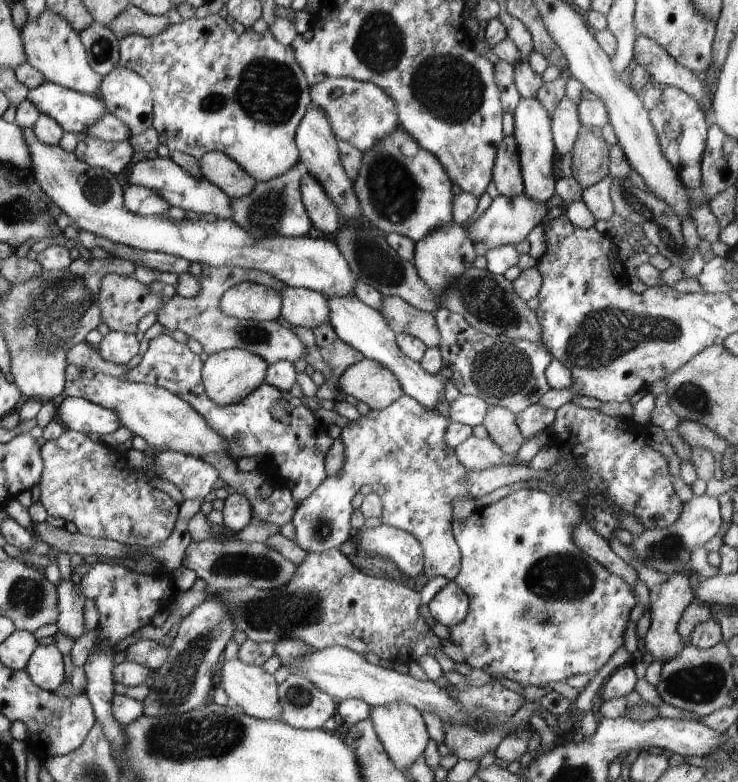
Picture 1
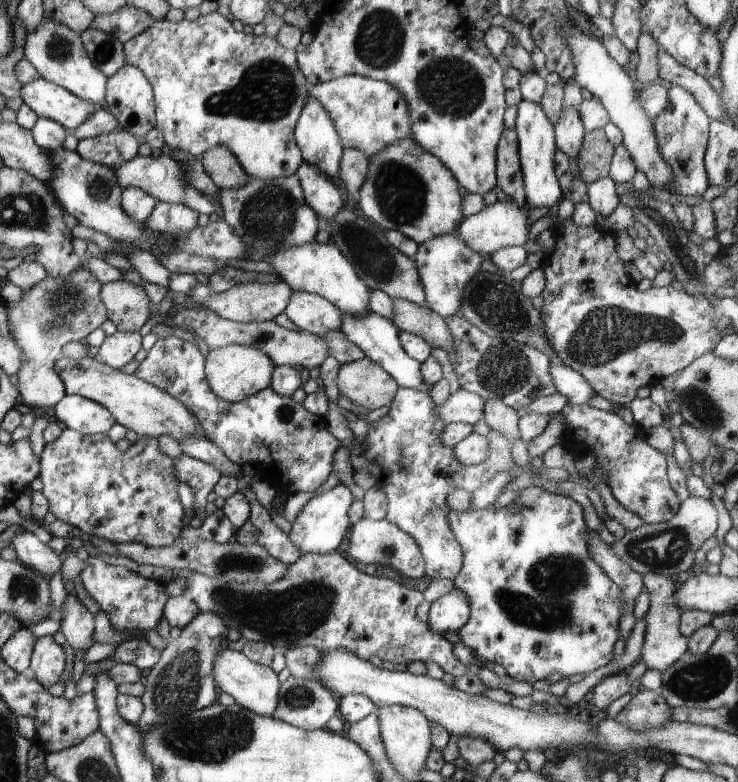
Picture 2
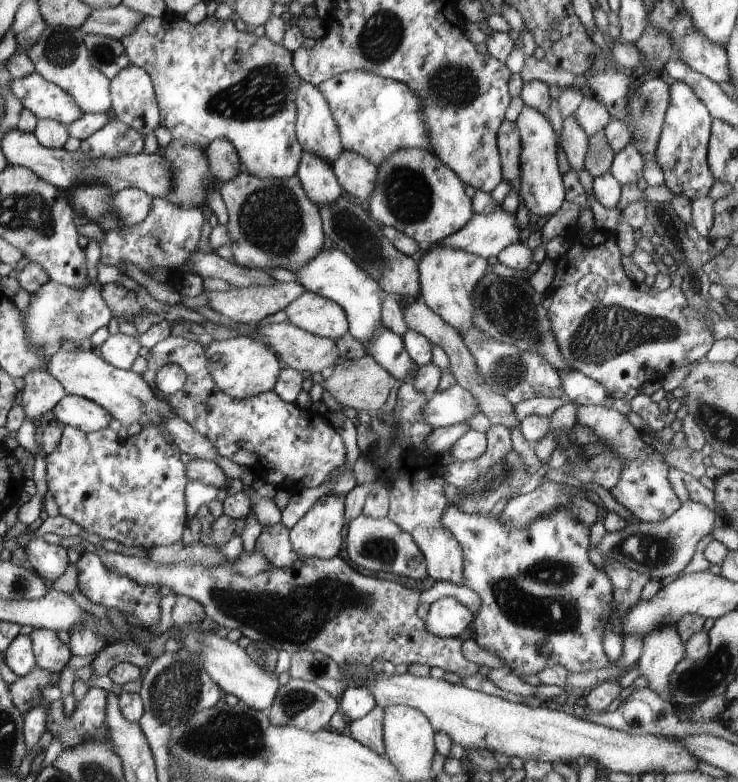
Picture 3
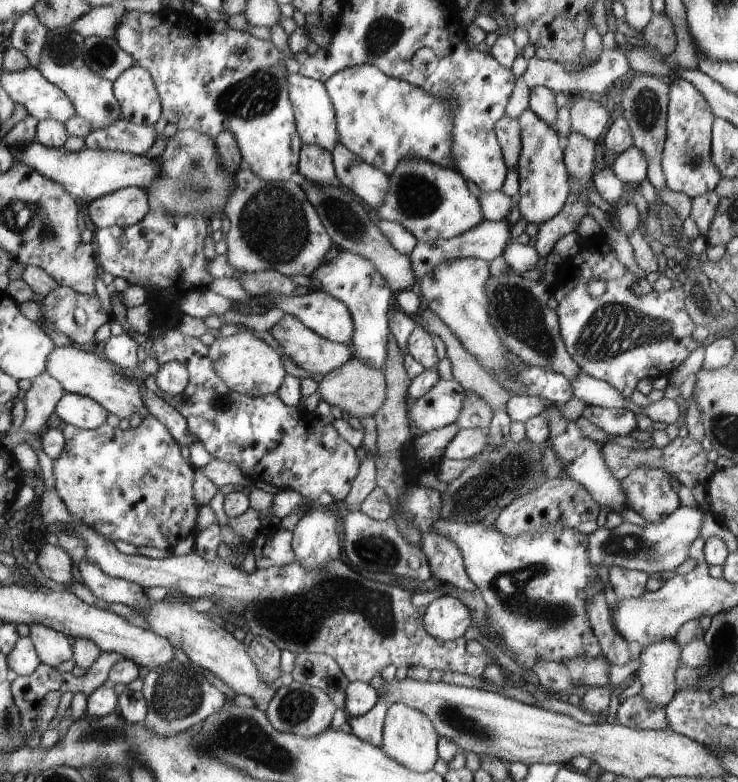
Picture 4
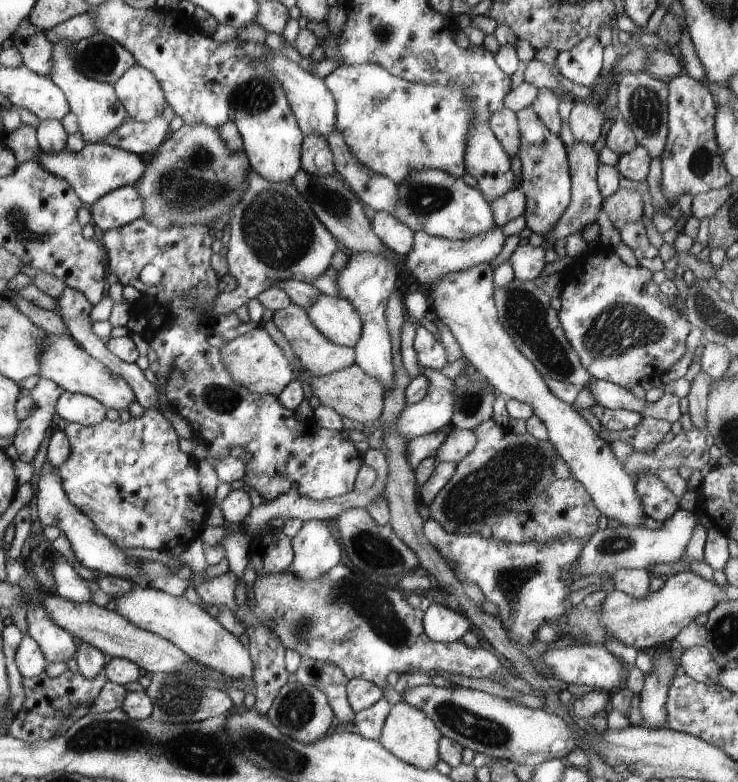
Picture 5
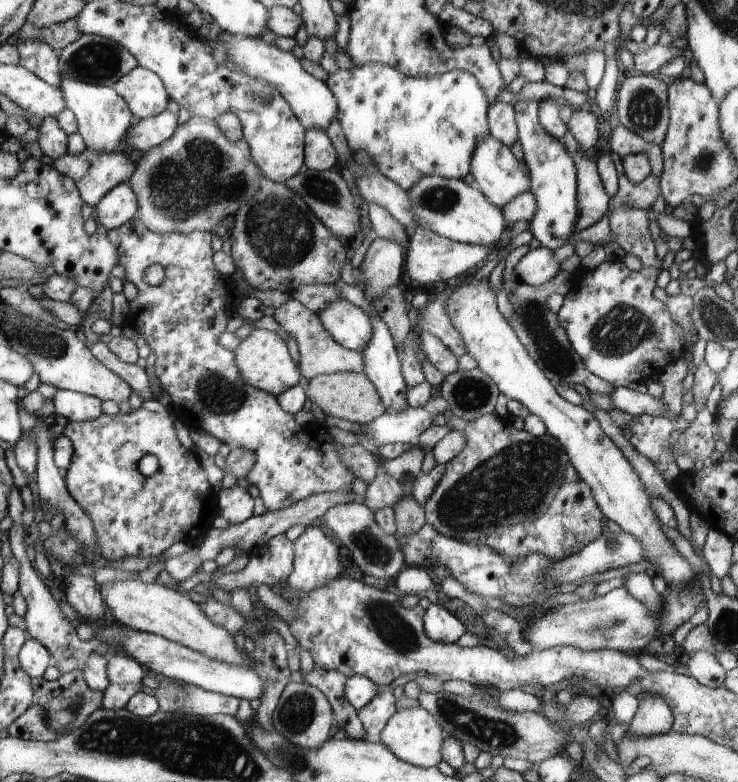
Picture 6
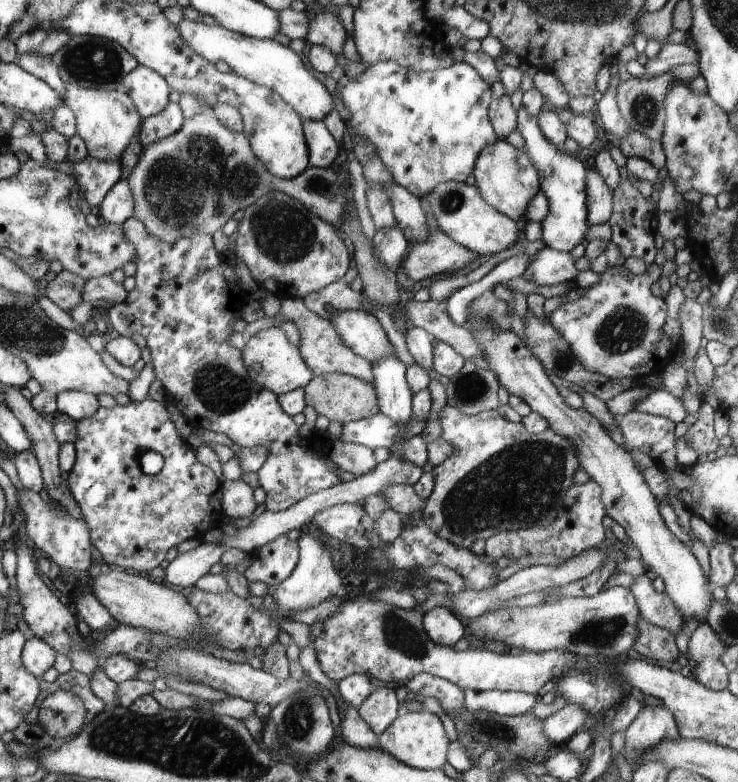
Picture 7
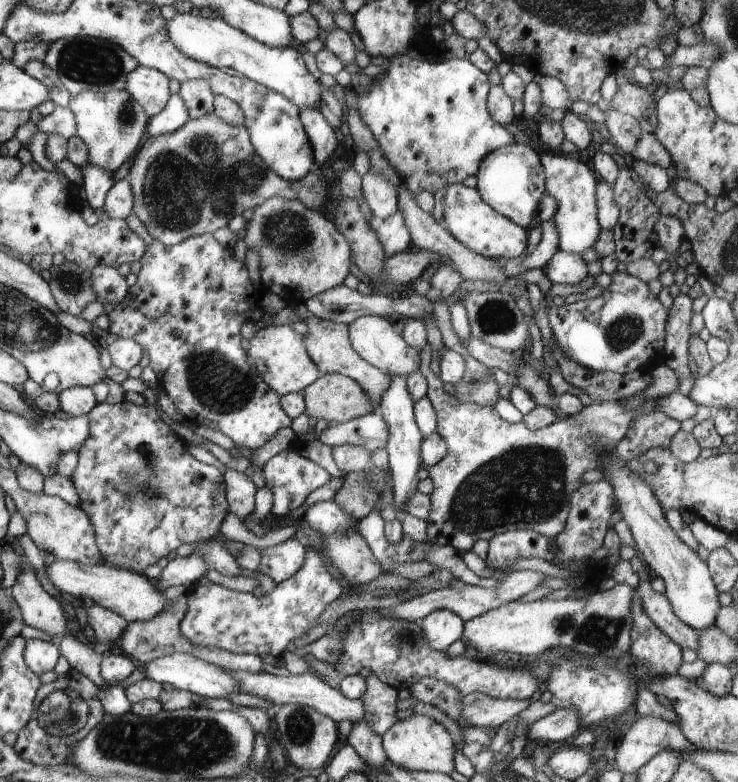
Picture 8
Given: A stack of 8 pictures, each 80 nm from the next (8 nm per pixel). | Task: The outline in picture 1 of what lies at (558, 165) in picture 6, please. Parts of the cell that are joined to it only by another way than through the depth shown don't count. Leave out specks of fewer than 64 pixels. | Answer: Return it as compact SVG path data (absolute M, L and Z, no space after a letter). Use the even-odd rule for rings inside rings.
M521 98L514 113L513 136L516 140L521 165L525 194L536 202L550 201L556 195L556 178L554 178L555 145L551 130L551 116L546 108L534 98Z

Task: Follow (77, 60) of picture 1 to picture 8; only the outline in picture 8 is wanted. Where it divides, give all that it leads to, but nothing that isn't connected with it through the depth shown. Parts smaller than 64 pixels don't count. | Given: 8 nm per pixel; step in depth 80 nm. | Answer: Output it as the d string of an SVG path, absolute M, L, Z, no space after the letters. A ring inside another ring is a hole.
M82 91L71 95L70 110L76 121L76 136L86 144L89 162L105 169L118 170L126 161L135 156L137 150L146 139L146 111L132 98L128 91Z

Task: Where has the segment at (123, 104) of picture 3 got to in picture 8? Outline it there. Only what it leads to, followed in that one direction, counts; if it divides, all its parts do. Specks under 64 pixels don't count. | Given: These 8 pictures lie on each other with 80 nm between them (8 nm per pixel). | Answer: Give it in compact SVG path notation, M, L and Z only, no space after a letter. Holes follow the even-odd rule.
M138 65L126 82L125 90L143 107L149 119L162 112L171 97L169 78L160 71Z

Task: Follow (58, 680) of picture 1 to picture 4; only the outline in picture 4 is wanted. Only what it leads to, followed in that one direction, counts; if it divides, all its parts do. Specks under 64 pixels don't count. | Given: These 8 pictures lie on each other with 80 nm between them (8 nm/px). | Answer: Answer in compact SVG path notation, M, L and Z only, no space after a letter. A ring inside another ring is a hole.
M30 624L29 638L42 664L56 669L59 664L74 658L74 646L68 636L44 624Z

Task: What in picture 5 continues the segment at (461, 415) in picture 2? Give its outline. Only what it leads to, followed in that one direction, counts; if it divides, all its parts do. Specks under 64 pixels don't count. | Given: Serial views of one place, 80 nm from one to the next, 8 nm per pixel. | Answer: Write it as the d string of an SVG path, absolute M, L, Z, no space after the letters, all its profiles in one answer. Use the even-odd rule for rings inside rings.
M426 369L424 374L429 380L427 393L420 402L406 405L396 422L397 433L407 442L451 426L456 404L454 378L448 378L434 369Z

